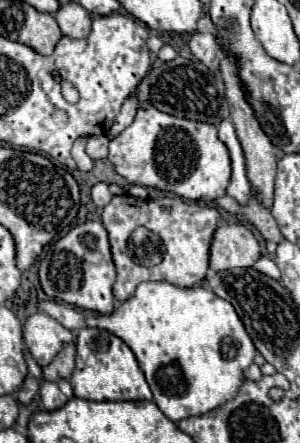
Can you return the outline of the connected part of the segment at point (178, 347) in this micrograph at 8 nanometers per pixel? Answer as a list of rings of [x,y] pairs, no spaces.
[[[144,281],[136,287],[134,295],[126,299],[114,313],[98,315],[98,317],[84,317],[72,305],[56,303],[52,299],[38,301],[38,309],[50,315],[52,319],[56,319],[60,325],[64,325],[70,331],[82,327],[100,327],[120,337],[134,351],[146,375],[150,391],[154,395],[154,403],[174,423],[178,423],[180,419],[204,415],[214,407],[234,399],[244,381],[244,369],[252,363],[256,355],[256,347],[234,307],[228,301],[220,299],[212,289],[204,289],[204,287],[182,289],[168,281]]]

